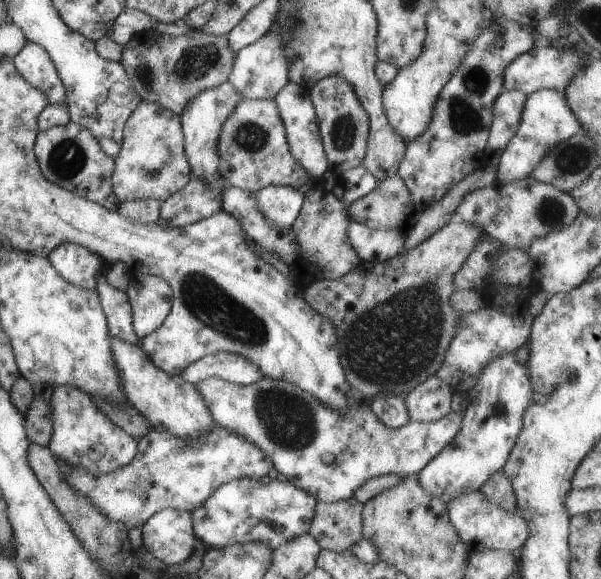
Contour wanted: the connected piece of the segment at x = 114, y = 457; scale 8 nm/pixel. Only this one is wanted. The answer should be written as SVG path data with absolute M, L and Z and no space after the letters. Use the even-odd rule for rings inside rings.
M57 385L50 404L53 433L48 447L58 460L99 475L126 466L134 458L138 440L101 413L88 393L76 387Z

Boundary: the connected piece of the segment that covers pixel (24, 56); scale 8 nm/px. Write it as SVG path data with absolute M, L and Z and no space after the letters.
M27 41L14 56L12 62L20 74L47 96L48 105L64 105L67 108L66 89L50 55L39 44Z

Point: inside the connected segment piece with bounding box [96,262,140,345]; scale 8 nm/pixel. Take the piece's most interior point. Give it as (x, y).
(115, 303)

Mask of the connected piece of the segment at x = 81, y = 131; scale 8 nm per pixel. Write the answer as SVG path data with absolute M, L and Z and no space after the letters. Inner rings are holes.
M70 120L63 125L40 130L36 138L35 154L42 174L51 183L95 203L101 203L113 193L111 178L115 159L104 152L94 133L86 127Z

